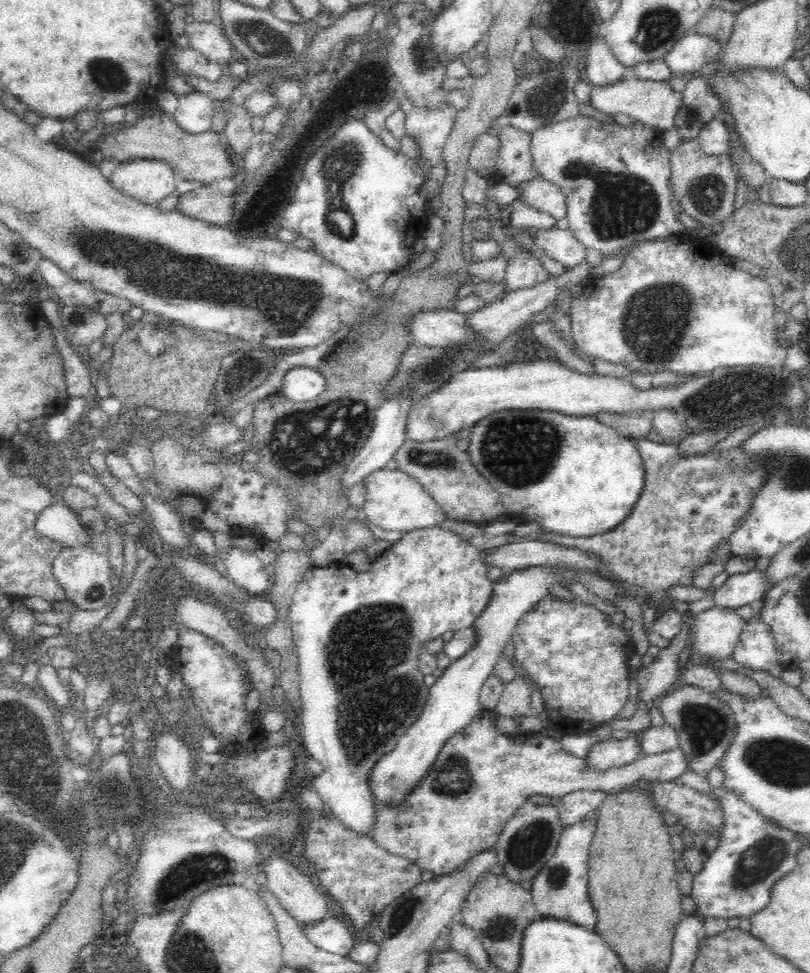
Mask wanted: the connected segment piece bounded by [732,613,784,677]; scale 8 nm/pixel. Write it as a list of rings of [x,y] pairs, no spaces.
[[[753,613],[742,627],[740,642],[734,648],[732,658],[740,665],[764,669],[778,675],[784,670],[777,661],[776,641],[768,623]]]

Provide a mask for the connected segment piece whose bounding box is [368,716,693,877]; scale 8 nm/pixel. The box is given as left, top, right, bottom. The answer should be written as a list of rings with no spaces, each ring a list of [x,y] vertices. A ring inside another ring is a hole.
[[[478,716],[468,726],[459,730],[442,748],[432,772],[408,796],[407,804],[400,809],[390,809],[377,800],[376,830],[370,838],[390,854],[415,862],[422,870],[431,870],[434,876],[450,877],[466,868],[466,864],[498,844],[506,822],[523,806],[532,794],[561,797],[572,791],[620,791],[641,782],[670,782],[689,772],[691,760],[680,747],[658,754],[646,754],[618,768],[599,770],[591,766],[586,757],[567,752],[559,739],[550,738],[547,732],[525,732],[517,726],[516,732],[507,735],[496,730],[491,718]]]

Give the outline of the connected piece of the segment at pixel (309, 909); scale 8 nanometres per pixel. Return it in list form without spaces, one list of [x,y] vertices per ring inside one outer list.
[[[267,854],[265,858],[260,860],[261,867],[266,871],[267,881],[266,887],[276,895],[280,901],[282,908],[294,917],[298,926],[306,928],[310,924],[318,924],[324,918],[328,917],[328,900],[326,900],[326,893],[316,890],[312,887],[308,879],[304,880],[304,874],[300,874],[298,870],[294,870],[294,866],[290,862],[284,862],[282,858],[274,856],[274,854]]]

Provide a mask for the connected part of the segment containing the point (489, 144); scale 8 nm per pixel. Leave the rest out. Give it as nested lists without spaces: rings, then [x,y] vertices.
[[[483,132],[475,136],[472,146],[469,148],[467,158],[468,168],[474,169],[486,181],[496,181],[494,163],[496,162],[498,138],[492,132]]]

